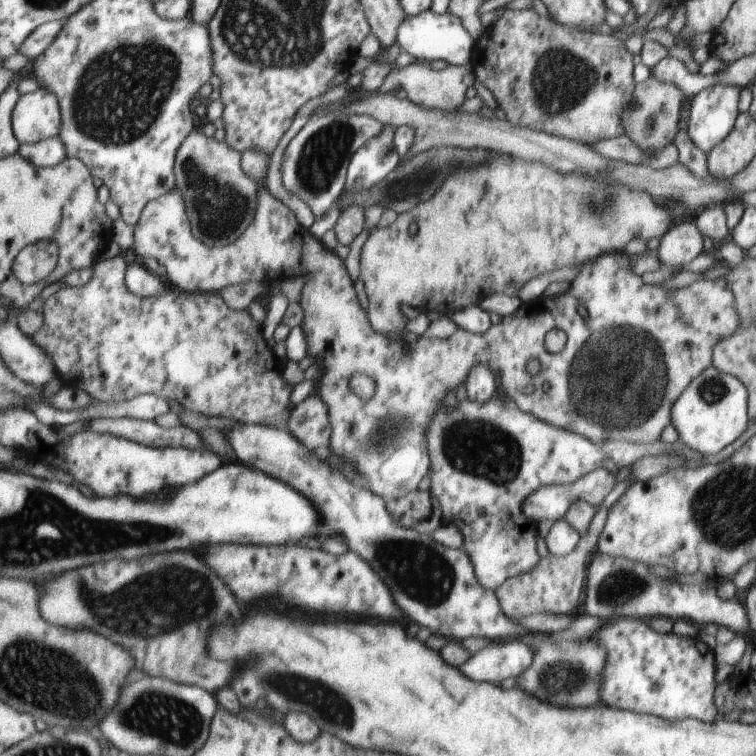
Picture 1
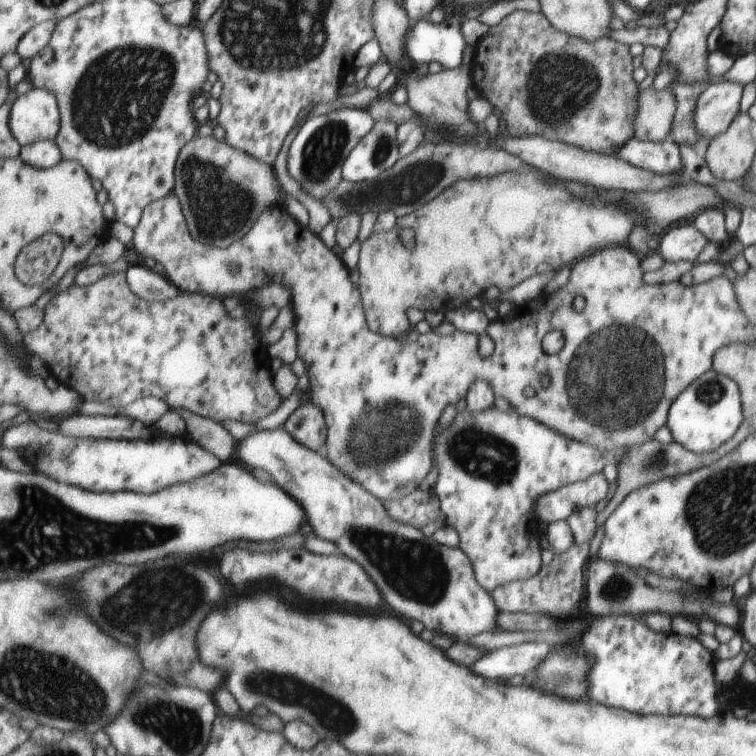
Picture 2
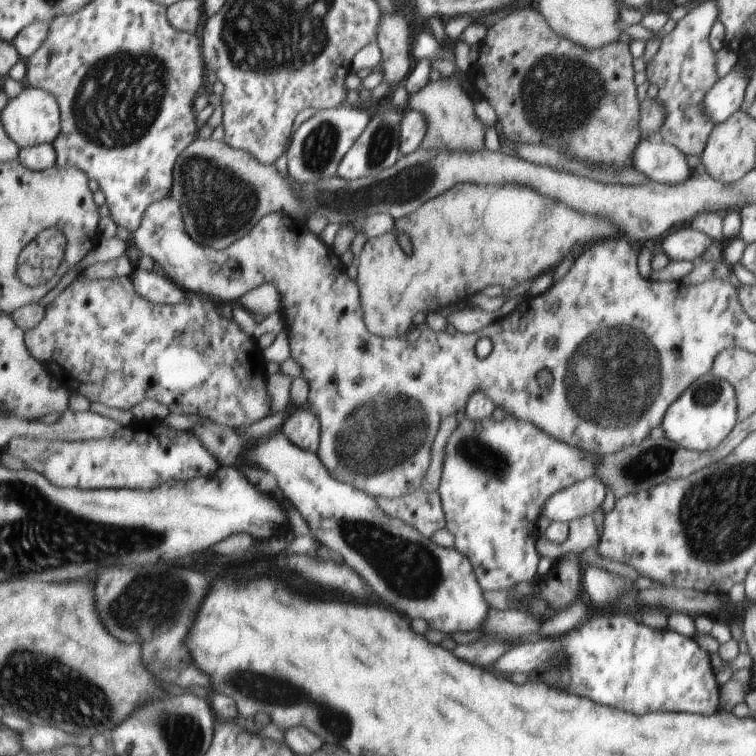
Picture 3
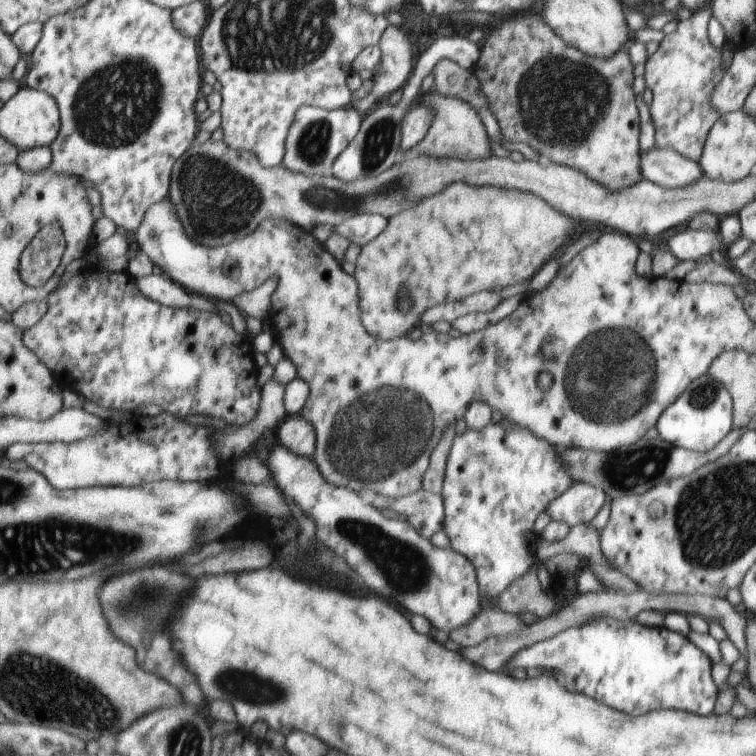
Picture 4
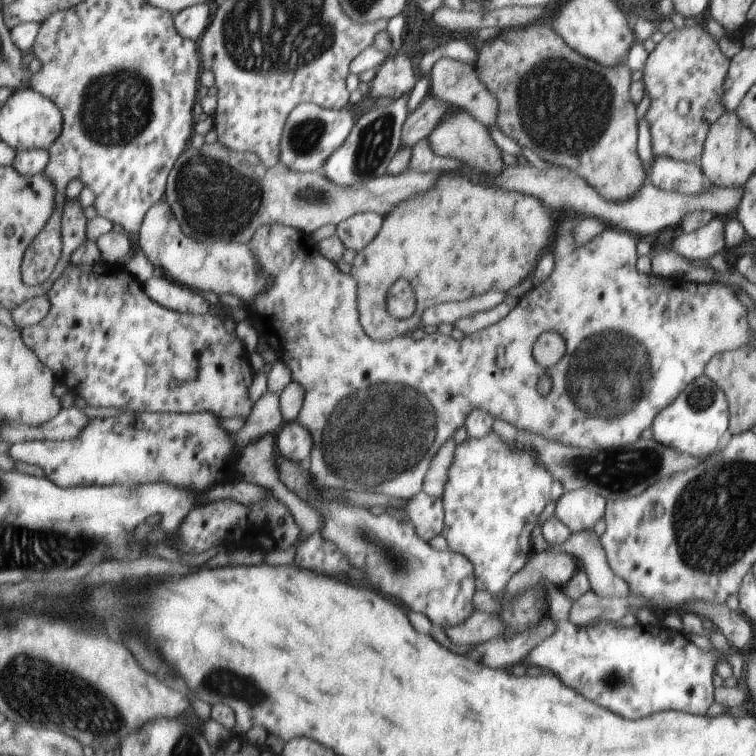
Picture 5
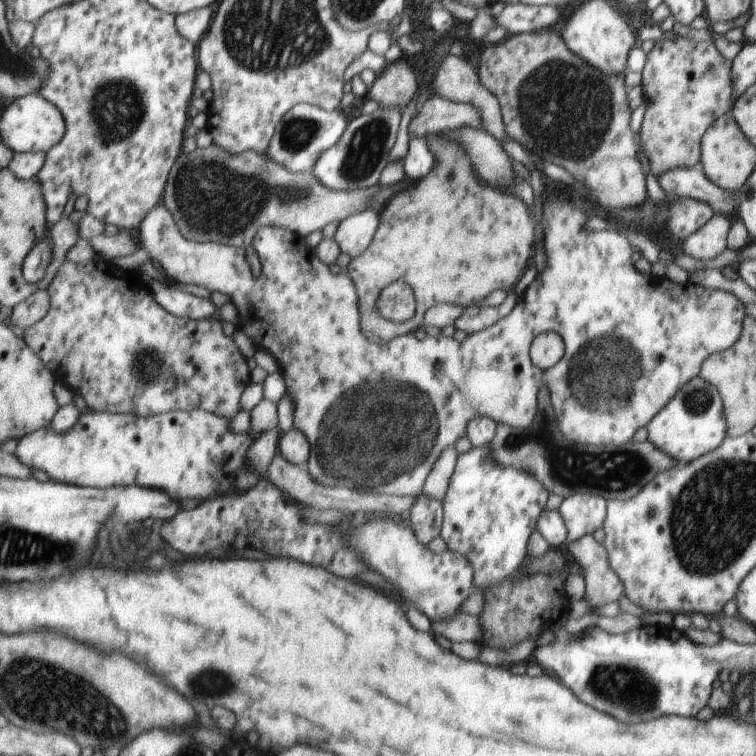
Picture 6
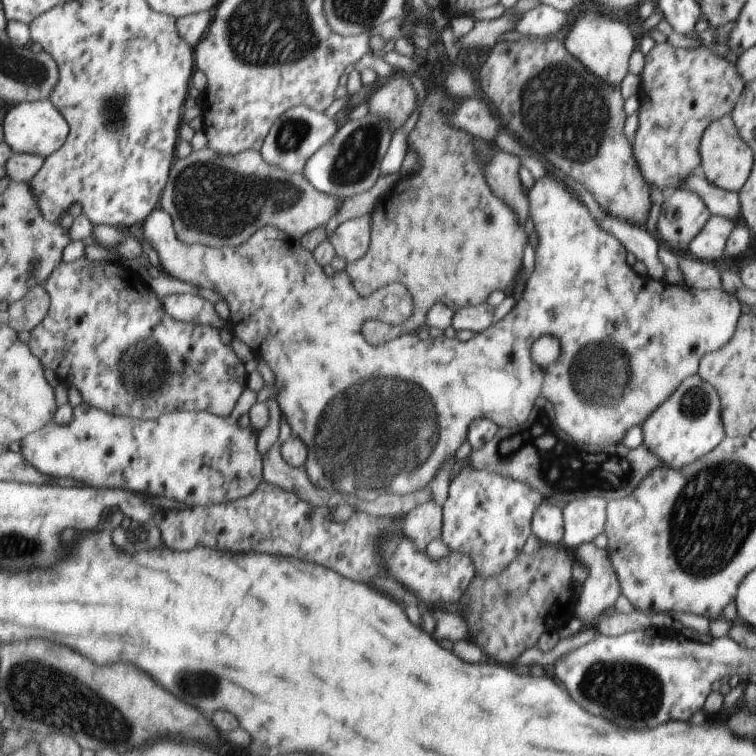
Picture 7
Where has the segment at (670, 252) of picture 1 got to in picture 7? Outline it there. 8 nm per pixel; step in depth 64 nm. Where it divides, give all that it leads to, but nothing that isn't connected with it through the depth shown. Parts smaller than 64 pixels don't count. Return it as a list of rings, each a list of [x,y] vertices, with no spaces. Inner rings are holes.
[[[714,215],[693,240],[690,256],[713,264],[724,258],[727,253],[727,240],[734,227],[732,219]]]

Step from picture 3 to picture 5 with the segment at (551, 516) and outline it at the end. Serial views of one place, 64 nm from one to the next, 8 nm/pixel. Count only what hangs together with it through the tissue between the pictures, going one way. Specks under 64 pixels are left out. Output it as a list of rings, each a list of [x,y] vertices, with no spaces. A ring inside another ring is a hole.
[[[579,488],[564,493],[558,500],[555,515],[570,529],[571,535],[592,531],[594,524],[605,516],[607,500],[601,495]]]

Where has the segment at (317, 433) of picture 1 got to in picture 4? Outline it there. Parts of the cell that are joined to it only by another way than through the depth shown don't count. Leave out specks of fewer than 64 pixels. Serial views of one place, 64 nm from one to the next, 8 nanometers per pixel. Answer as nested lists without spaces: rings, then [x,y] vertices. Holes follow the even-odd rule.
[[[299,415],[285,417],[278,426],[277,439],[282,447],[303,457],[312,458],[317,448],[316,429]]]

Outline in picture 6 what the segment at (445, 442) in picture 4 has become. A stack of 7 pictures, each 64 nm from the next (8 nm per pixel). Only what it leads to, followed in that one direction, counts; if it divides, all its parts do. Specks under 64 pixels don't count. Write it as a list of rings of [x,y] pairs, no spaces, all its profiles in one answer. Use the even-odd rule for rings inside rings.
[[[452,446],[442,450],[438,460],[434,462],[432,470],[426,476],[424,492],[428,498],[442,502],[446,496],[455,466],[457,463],[457,452]]]

